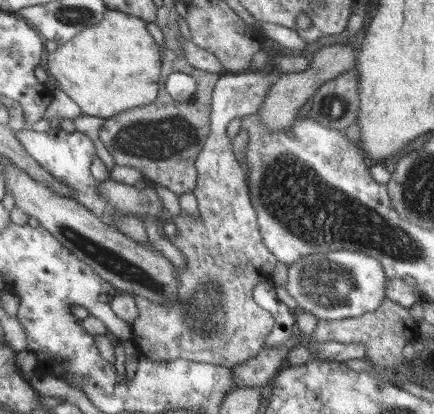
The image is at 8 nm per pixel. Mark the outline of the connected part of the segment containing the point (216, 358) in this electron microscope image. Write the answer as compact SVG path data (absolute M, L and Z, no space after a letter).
M246 71L246 73L222 73L216 81L216 91L212 91L212 115L210 115L210 135L204 143L204 149L200 151L196 159L196 175L198 183L194 187L194 197L198 203L198 217L192 217L188 213L180 213L174 217L176 235L170 237L170 245L176 247L180 253L184 253L186 267L178 269L178 295L180 299L172 305L158 305L150 299L144 299L140 295L132 295L138 315L130 323L132 331L132 343L136 345L138 353L142 357L152 359L154 363L166 363L176 359L186 359L190 363L206 363L214 367L236 367L240 363L248 363L254 359L264 347L266 339L276 327L276 319L264 311L254 301L254 287L270 281L270 273L274 271L276 259L268 253L264 243L260 243L258 233L258 215L252 207L250 189L246 183L246 175L240 169L238 161L232 153L232 141L226 137L226 125L234 117L246 117L260 111L260 105L270 89L270 77L262 71Z

